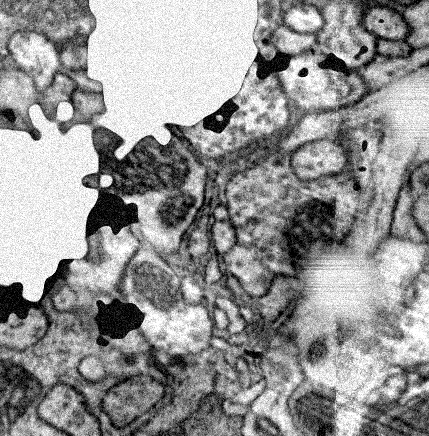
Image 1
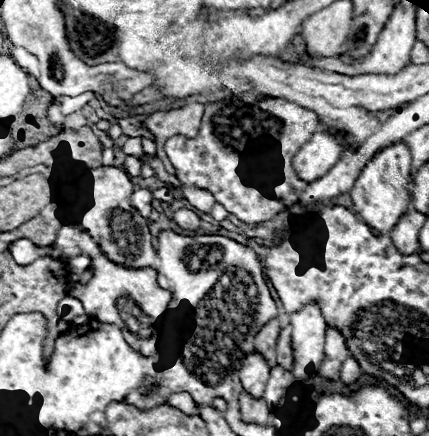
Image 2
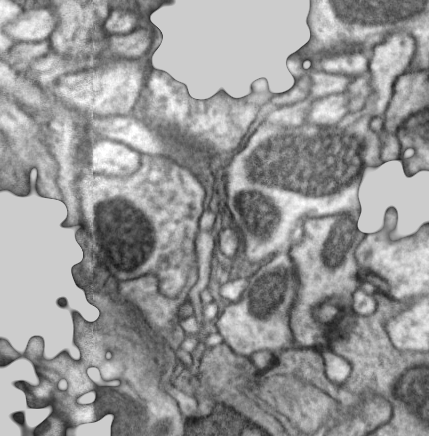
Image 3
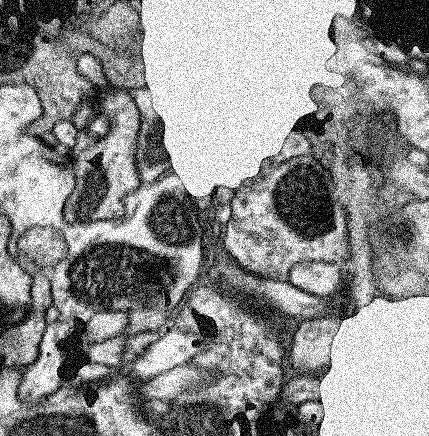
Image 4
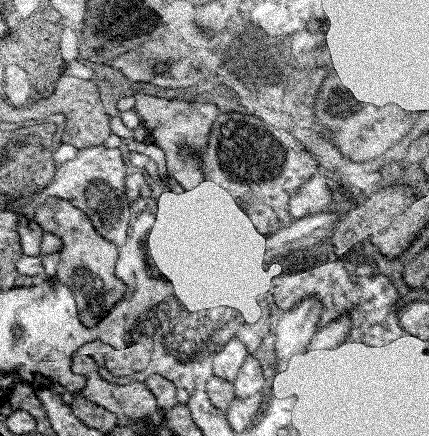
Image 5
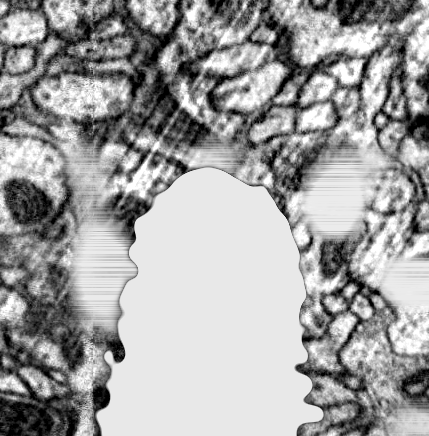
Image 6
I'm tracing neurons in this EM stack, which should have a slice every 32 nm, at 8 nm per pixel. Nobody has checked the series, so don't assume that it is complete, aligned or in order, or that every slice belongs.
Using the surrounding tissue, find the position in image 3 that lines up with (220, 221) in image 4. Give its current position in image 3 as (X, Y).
(209, 215)

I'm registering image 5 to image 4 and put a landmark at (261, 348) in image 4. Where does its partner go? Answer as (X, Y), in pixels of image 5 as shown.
(356, 272)

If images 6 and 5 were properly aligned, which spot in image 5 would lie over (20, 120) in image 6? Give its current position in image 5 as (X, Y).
(404, 158)

